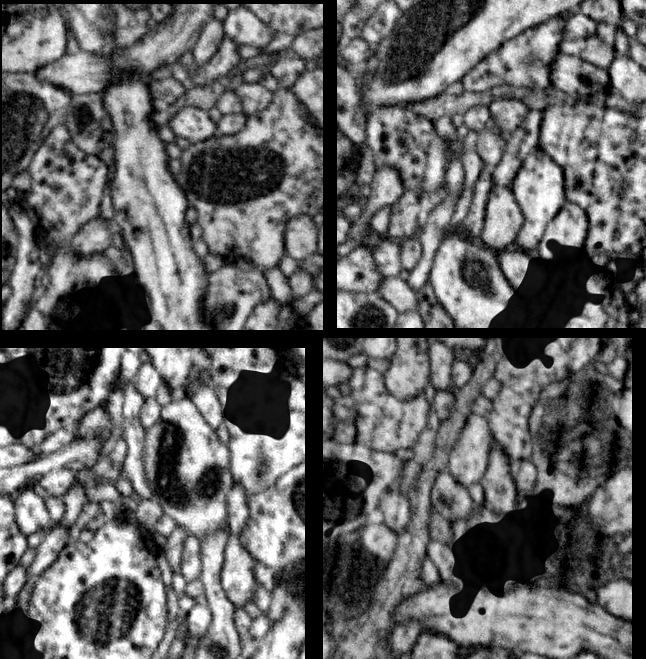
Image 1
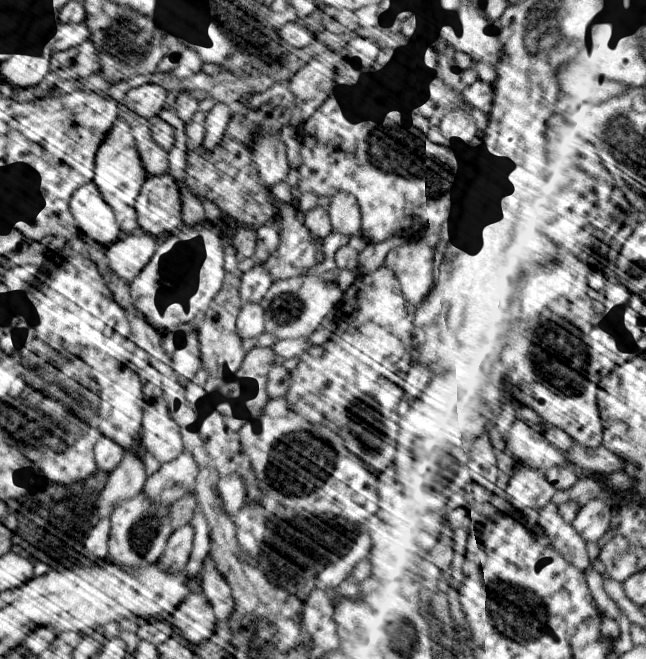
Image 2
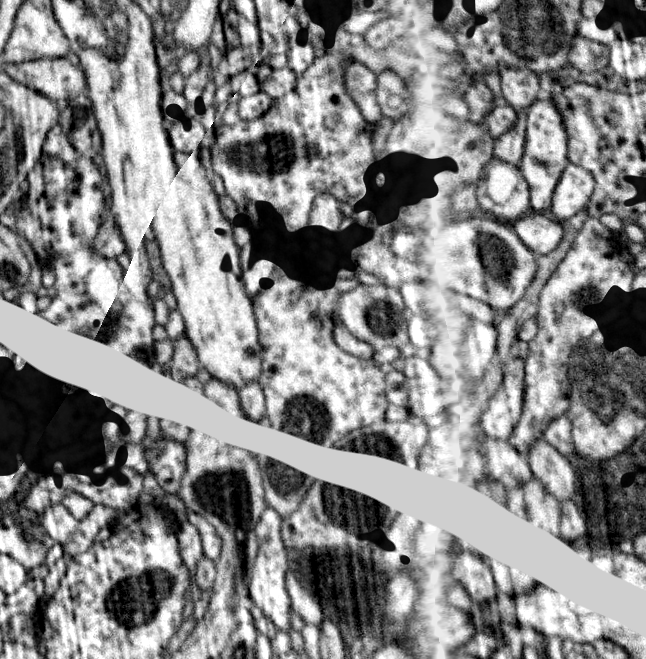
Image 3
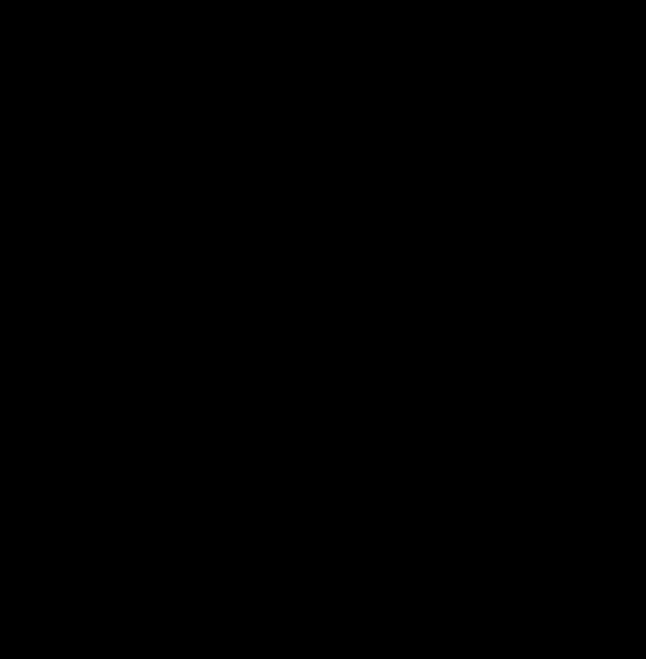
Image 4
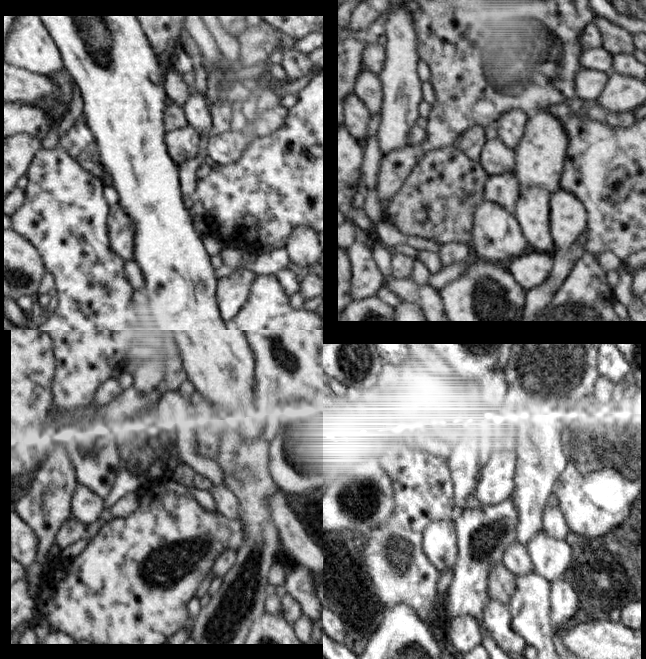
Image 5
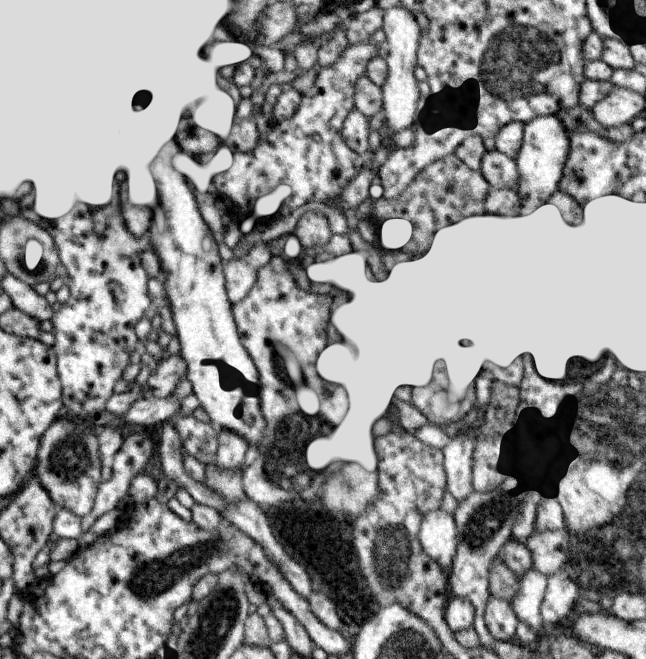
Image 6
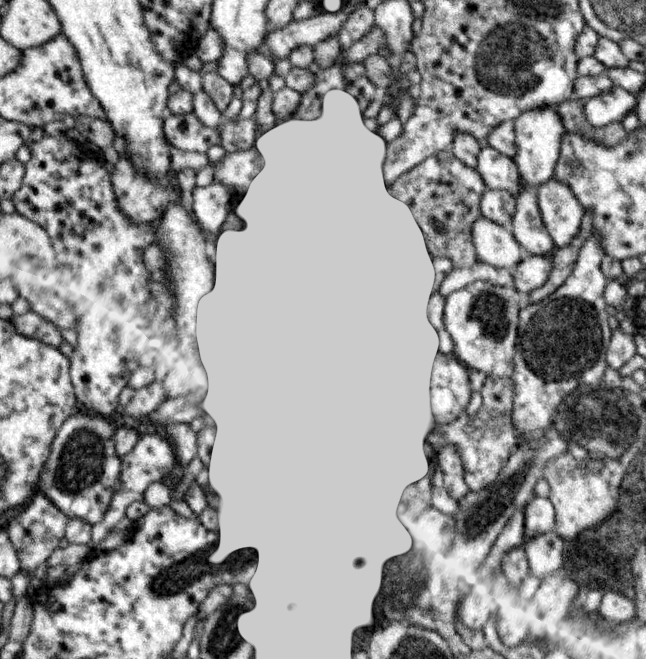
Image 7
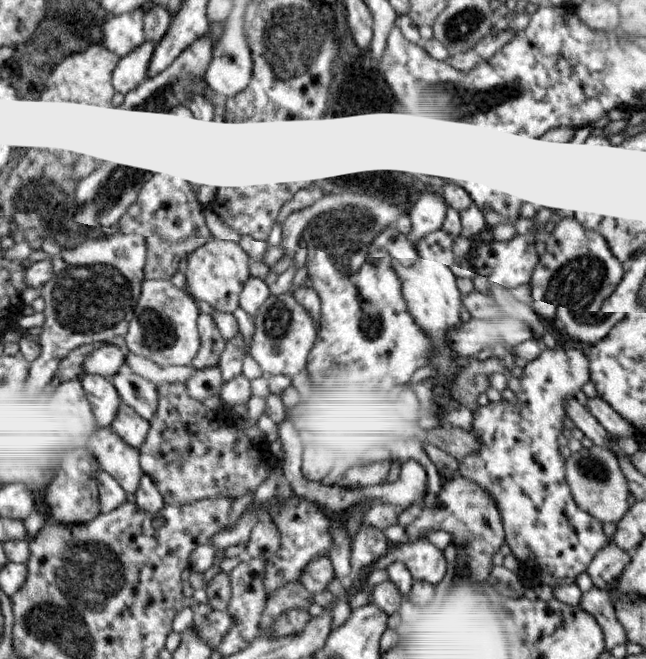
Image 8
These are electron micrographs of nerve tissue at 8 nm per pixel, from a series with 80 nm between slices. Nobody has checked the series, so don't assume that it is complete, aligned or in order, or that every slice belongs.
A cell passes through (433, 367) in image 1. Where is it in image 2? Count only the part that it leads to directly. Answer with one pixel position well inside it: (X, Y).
(186, 362)

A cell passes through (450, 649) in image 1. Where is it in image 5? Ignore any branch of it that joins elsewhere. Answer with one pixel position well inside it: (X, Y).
(465, 634)

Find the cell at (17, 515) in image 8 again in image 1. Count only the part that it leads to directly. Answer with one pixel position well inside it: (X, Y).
(628, 80)

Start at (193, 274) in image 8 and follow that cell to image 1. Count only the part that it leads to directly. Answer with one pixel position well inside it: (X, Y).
(409, 374)

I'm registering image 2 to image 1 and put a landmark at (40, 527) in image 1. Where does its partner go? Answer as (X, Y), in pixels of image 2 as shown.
(585, 529)

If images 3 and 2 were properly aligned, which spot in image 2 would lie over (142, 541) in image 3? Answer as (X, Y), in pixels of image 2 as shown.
(506, 549)

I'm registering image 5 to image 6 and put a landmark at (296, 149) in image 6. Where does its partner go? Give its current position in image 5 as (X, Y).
(288, 166)

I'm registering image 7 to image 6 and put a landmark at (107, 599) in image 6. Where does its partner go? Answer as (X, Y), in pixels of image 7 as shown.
(116, 604)

